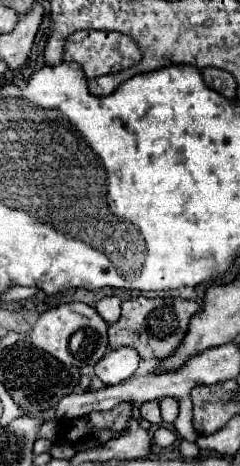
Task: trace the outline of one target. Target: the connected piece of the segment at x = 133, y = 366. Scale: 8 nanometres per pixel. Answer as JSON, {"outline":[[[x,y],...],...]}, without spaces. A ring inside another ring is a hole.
{"outline":[[[133,347],[109,349],[109,353],[95,365],[95,375],[105,385],[117,385],[125,379],[131,379],[139,365],[139,353]]]}

